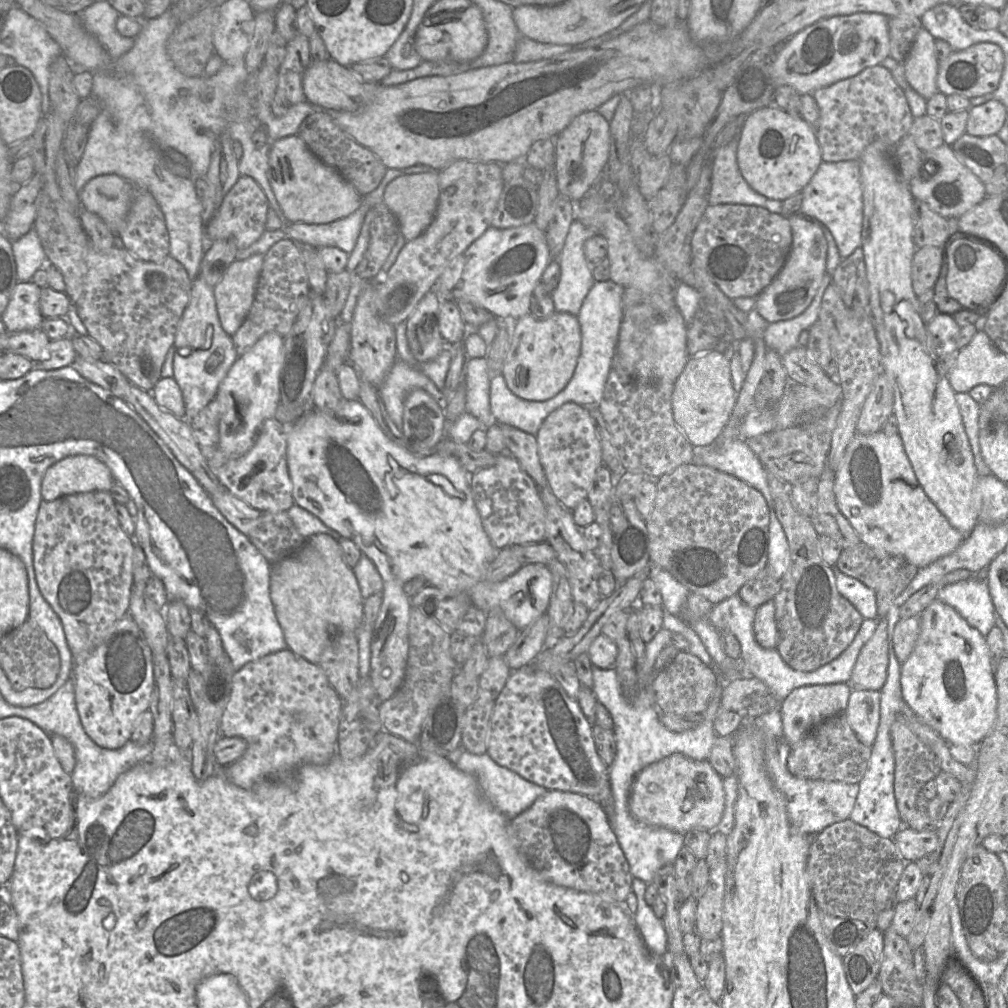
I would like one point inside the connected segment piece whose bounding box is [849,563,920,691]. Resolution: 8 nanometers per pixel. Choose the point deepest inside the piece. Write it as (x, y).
(870, 672)

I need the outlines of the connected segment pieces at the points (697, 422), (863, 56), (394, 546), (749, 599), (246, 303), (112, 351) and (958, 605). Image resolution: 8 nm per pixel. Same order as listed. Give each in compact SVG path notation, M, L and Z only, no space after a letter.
M712 349L700 355L693 355L684 370L674 382L672 412L675 422L696 446L715 443L729 422L736 404L737 392L731 379L730 360L724 350Z
M858 12L824 18L802 29L778 47L771 59L774 89L787 85L800 94L812 94L818 89L855 76L868 67L880 65L890 56L889 18L881 13Z
M342 399L334 411L315 409L288 426L287 467L293 484L294 503L342 537L352 540L374 563L382 577L383 600L373 627L369 678L383 701L396 693L405 676L411 610L410 597L404 591L406 582L420 578L446 594L467 593L474 607L487 614L500 609L519 631L546 614L553 583L548 565L525 564L503 581L486 579L497 549L483 527L470 476L464 467L447 455L432 452L428 456L415 456L408 449L401 448L382 432L360 400Z
M766 565L756 576L746 582L737 592L741 600L748 606L757 608L763 603L773 600L781 589L781 579Z
M263 254L234 261L213 287L221 326L230 336L240 328L251 309L263 262Z
M89 241L86 246L86 255L84 257L85 275L83 276L82 293L75 302L76 311L84 326L87 329L87 335L94 339L102 348L103 359L116 367L122 375L129 379L133 385L150 392L161 378L161 370L169 349L173 346L175 334L182 314L189 303L193 280L187 274L184 266L171 256L166 256L158 262L149 262L141 260L131 254L125 248L111 247L105 251L96 251Z
M969 578L947 585L937 592L936 599L953 607L983 636L996 625L996 610L986 581Z

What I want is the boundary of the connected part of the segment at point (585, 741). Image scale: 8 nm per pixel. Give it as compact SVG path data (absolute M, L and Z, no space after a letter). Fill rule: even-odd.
M531 665L511 671L496 698L490 720L487 753L500 766L547 790L578 793L591 799L606 798L611 793L608 767L596 751L592 725L581 711L577 699L569 697L550 673Z

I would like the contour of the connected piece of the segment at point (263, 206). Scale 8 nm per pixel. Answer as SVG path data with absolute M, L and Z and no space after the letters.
M249 176L240 177L224 197L212 219L205 225L204 235L212 242L234 239L238 249L244 250L265 232L269 209L268 199L260 185Z

